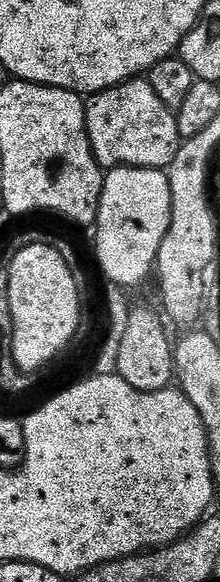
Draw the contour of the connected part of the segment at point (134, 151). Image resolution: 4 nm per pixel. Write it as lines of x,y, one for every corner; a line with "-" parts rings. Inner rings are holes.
144,77
132,78
118,86
107,88
92,95
85,104
85,123
89,133
89,143
93,146
93,155
105,168
119,166
142,166
148,170
165,170
175,160
181,147
182,138
177,127
177,115
155,96
151,84

